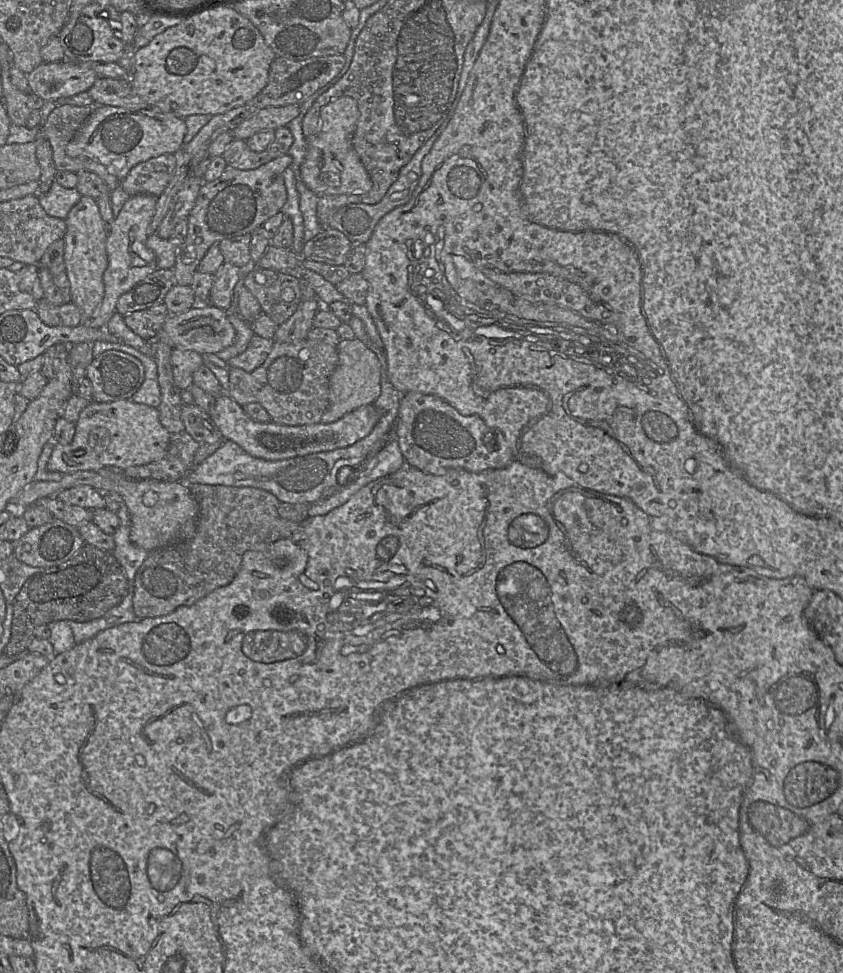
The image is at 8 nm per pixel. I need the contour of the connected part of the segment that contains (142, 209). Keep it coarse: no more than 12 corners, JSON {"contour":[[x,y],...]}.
{"contour":[[131,196],[108,225],[101,305],[106,327],[119,297],[158,269],[147,247],[157,197]]}

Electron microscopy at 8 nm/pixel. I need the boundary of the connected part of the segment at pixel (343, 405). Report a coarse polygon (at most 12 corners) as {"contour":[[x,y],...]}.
{"contour":[[342,339],[330,376],[331,423],[380,396],[380,362],[361,340]]}

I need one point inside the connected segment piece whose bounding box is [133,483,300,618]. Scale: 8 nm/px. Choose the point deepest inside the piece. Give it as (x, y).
(232, 520)

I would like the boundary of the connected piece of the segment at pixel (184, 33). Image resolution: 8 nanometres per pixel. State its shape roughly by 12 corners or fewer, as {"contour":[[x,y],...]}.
{"contour":[[233,7],[158,34],[131,85],[182,119],[246,104],[276,54]]}

